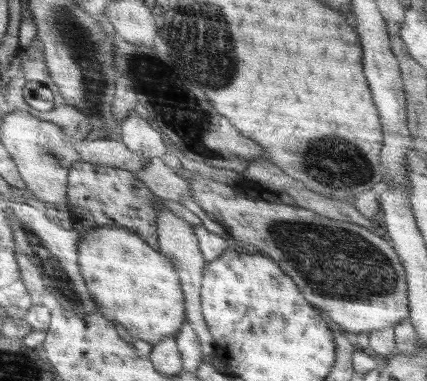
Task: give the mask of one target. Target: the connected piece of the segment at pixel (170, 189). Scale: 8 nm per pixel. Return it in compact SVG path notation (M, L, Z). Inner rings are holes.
M153 157L147 162L147 167L133 173L137 180L141 180L153 195L165 201L179 203L179 199L191 199L191 187L184 177L177 175L173 169L166 166L160 157Z

